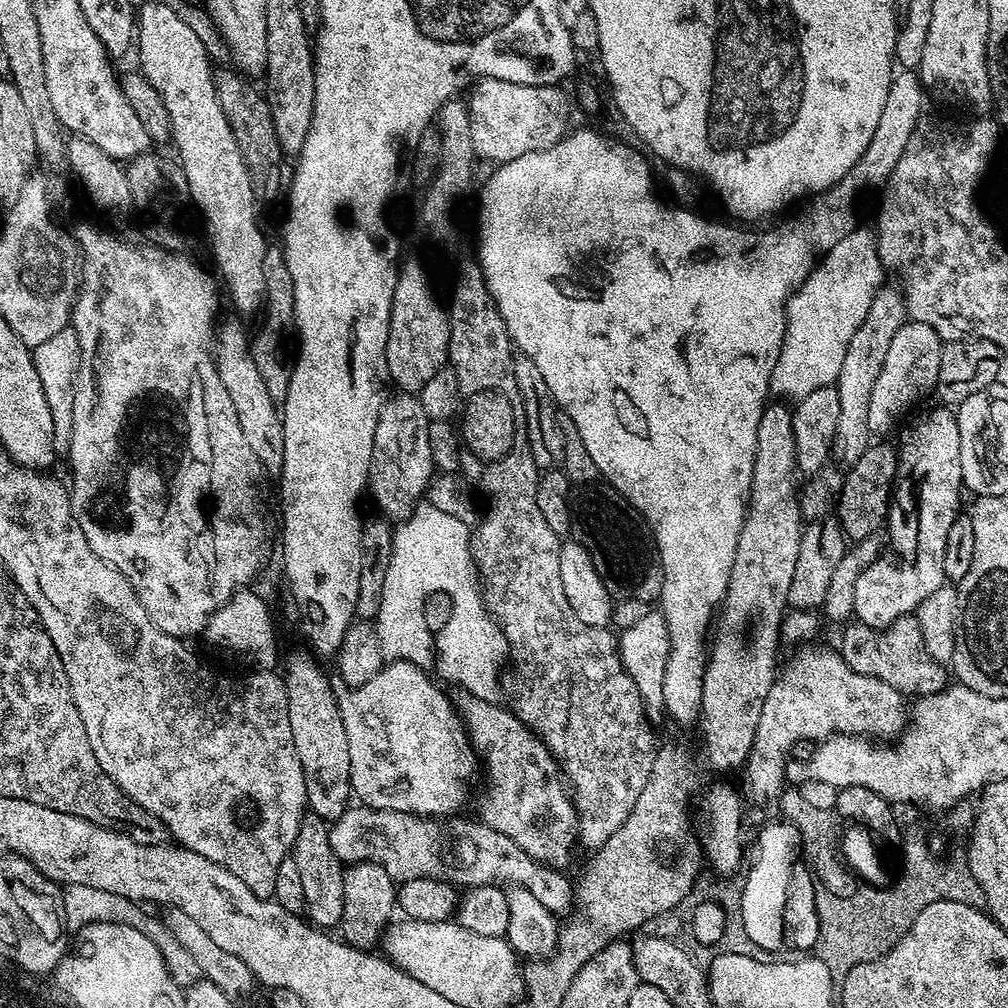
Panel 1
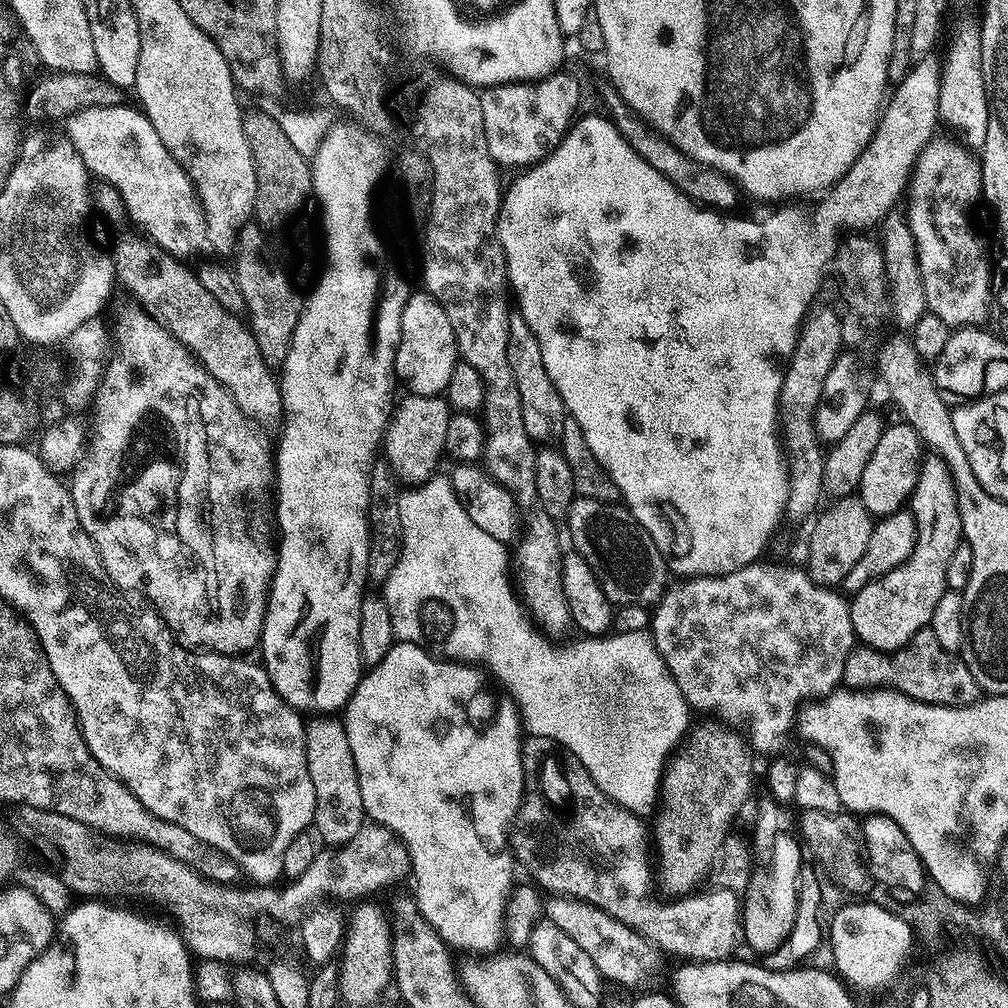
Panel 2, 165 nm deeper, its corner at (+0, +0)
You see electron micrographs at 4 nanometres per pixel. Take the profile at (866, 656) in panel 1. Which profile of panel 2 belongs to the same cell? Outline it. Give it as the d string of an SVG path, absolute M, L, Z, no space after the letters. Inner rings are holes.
M932 627L918 630L914 638L897 652L879 652L867 646L853 647L846 658L843 687L848 690L881 690L893 688L893 693L909 696L921 706L925 704L945 704L951 708L965 708L981 699L982 689L970 674L966 662L957 653L948 652L934 638Z

